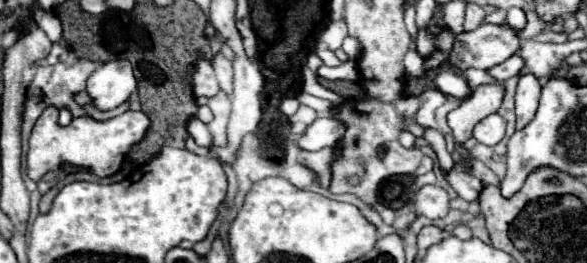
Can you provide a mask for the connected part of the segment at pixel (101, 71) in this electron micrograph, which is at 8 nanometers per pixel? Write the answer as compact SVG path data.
M127 59L103 63L87 81L87 93L99 111L109 111L123 105L135 89L137 81Z

